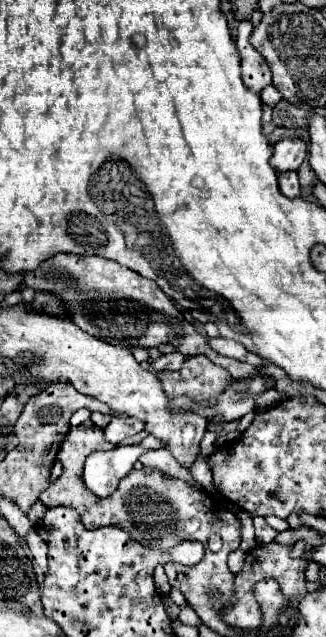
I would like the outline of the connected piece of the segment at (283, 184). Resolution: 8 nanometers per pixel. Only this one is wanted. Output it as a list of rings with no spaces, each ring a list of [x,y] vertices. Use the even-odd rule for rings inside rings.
[[[286,172],[278,176],[280,180],[280,192],[288,198],[300,196],[300,184],[298,184],[298,174],[296,172]]]

